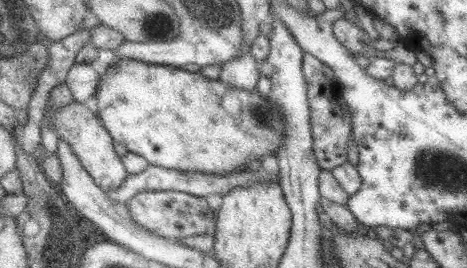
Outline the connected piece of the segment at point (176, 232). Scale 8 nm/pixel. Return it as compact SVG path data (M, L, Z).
M142 191L129 202L130 213L146 229L158 235L183 241L186 238L208 233L210 225L217 227L217 213L204 197L198 197L184 191Z

